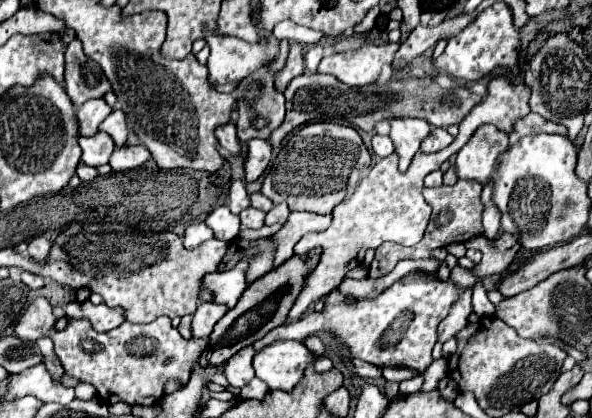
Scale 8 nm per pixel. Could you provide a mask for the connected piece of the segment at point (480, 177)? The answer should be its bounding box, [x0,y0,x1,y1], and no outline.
[455,124,509,184]

